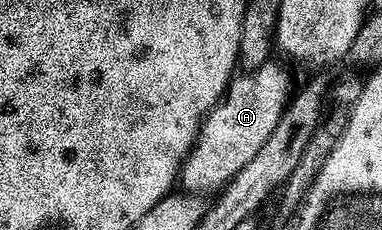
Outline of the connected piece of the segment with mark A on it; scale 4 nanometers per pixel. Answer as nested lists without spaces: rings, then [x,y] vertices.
[[[276,63],[263,64],[256,72],[233,75],[228,81],[228,88],[208,111],[196,135],[196,143],[180,168],[178,184],[184,187],[181,189],[185,193],[212,194],[223,188],[254,154],[258,154],[258,150],[262,150],[262,142],[274,134],[274,126],[278,126],[278,118],[282,118],[294,92],[287,70]]]

